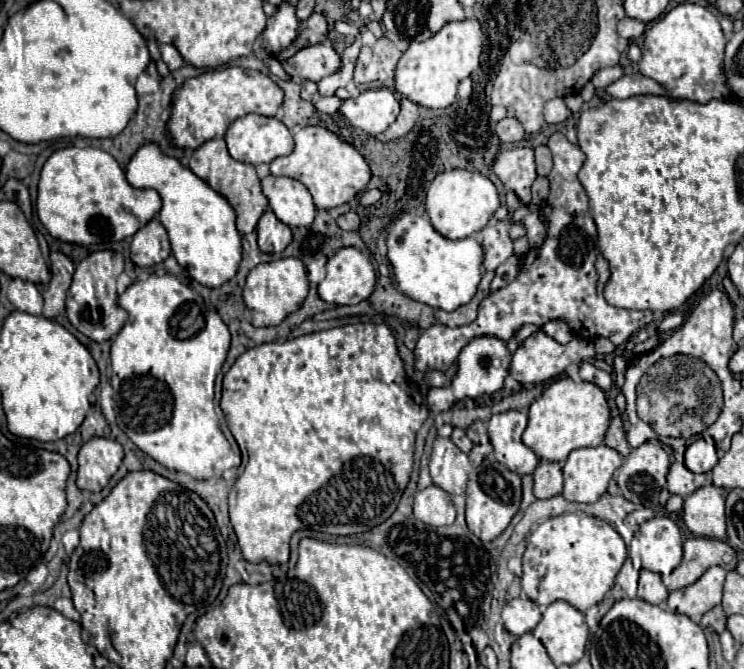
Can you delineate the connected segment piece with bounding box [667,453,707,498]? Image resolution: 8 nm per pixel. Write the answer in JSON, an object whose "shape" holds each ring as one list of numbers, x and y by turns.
{"shape":[[675,453,674,461,669,468,669,476,667,476,667,490,671,494,685,498,691,492,695,492,697,488,701,488,703,484,707,484,707,476,687,470,687,466,684,464,684,456]]}

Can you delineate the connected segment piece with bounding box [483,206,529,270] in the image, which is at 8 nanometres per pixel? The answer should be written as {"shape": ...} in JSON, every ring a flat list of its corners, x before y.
{"shape":[[521,206,513,212,513,216,507,216,503,220,497,220,493,226,483,228,483,252,485,270,497,270,511,254,513,254,513,240,509,238,509,228,513,224,519,224,523,216,529,212,527,206]]}

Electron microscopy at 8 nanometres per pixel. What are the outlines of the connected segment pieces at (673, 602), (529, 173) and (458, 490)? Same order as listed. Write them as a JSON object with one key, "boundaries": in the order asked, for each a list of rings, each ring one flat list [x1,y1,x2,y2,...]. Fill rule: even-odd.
{"boundaries":[[[719,566,709,568,695,584,669,592,667,604,671,612,685,614,689,618,699,618,721,602,723,582,727,572]],[[509,148,495,160,495,174,505,188,513,190,523,204,531,202,531,184,537,178,531,148]],[[437,438,429,462,433,484,449,494,465,494,469,472,473,470,467,454,463,454,449,438]]]}

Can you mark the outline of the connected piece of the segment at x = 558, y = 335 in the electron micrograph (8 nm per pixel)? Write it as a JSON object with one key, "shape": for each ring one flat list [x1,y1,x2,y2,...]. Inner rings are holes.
{"shape":[[553,320,553,322,547,322,545,326,541,326,541,330,543,330,547,336,555,338,557,342,561,342,561,344,567,344,567,342,573,338,573,334,571,334,569,326,567,326,565,322,561,322,561,320]]}

